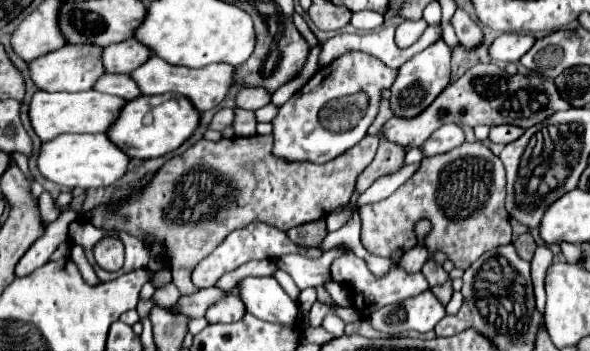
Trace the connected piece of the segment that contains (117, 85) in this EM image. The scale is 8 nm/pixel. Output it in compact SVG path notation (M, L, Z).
M105 74L101 76L101 80L95 84L95 90L105 92L105 94L115 94L119 98L125 100L135 100L141 96L139 86L135 84L135 80L131 80L131 76L123 76L123 74Z

